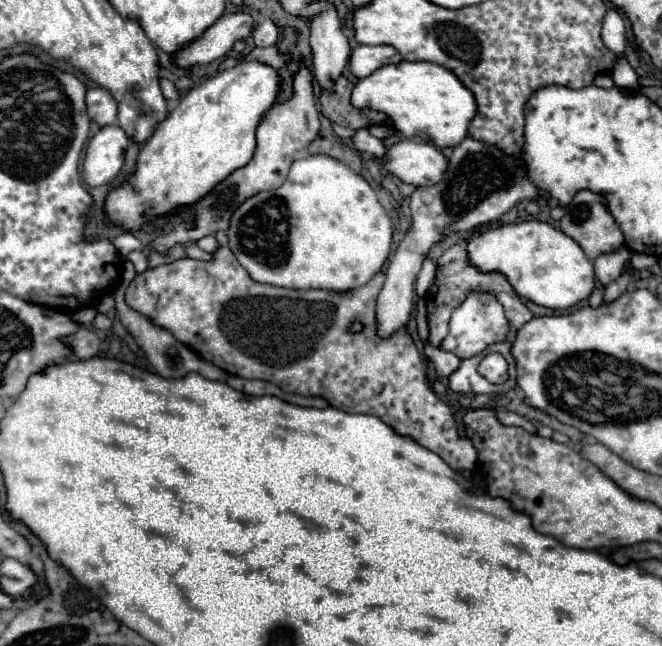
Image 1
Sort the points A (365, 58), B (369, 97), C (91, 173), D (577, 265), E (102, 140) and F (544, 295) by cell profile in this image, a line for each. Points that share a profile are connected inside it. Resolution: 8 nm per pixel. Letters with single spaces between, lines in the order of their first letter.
A
B
C E
D F

